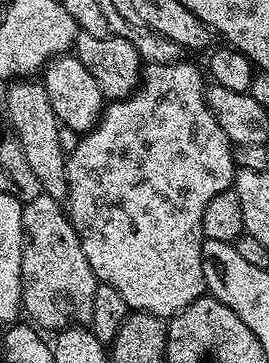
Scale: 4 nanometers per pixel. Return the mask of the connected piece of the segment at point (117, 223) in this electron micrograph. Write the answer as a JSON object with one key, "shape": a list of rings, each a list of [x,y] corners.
{"shape":[[[186,61],[146,64],[139,80],[139,86],[136,87],[134,93],[128,99],[108,102],[104,106],[102,117],[99,118],[99,124],[91,131],[86,132],[80,138],[77,147],[67,155],[65,210],[69,221],[75,226],[75,232],[81,241],[81,249],[85,249],[85,261],[89,261],[96,280],[99,283],[113,285],[113,289],[117,289],[117,293],[121,293],[121,297],[125,297],[128,308],[153,313],[164,321],[170,320],[171,316],[178,311],[184,311],[193,301],[204,298],[205,277],[201,261],[204,238],[201,221],[209,201],[213,201],[213,197],[217,193],[232,190],[237,170],[233,144],[229,141],[229,137],[225,137],[225,129],[221,129],[221,125],[217,125],[213,113],[207,107],[205,75],[200,68],[199,71],[193,64],[186,63]]]}

